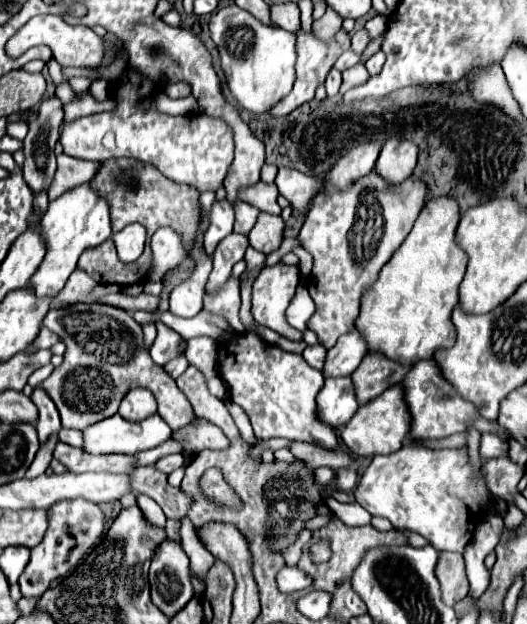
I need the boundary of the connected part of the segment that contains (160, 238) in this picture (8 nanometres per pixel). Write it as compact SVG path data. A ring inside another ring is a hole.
M161 227L151 237L153 265L149 271L149 281L161 281L167 271L177 267L183 259L187 259L187 249L183 237L171 227Z

